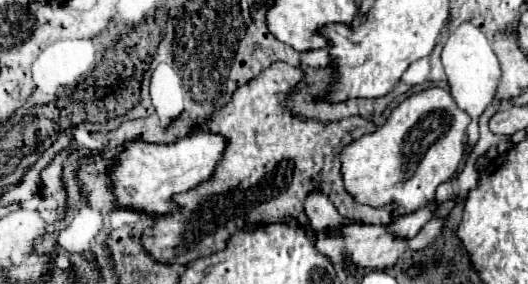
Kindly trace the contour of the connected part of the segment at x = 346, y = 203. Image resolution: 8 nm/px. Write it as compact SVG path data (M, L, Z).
M283 62L269 66L267 70L263 70L263 74L259 78L255 78L249 84L235 90L231 100L223 108L215 110L213 114L209 114L203 120L203 124L201 124L203 130L223 136L227 146L221 154L221 160L219 160L213 176L209 180L201 182L199 186L191 188L189 192L175 194L173 202L177 208L173 212L169 212L167 216L159 218L151 228L147 228L143 232L141 246L155 262L187 266L189 262L193 262L199 256L207 256L211 252L223 250L227 238L247 224L255 226L255 224L279 222L279 224L291 224L291 226L305 226L307 216L303 212L303 200L313 190L321 190L323 194L327 194L331 198L331 202L335 204L335 208L345 218L353 218L353 220L359 220L365 224L381 224L381 222L389 222L393 218L391 206L385 206L379 210L369 208L369 206L359 206L343 190L341 172L339 172L341 170L339 156L341 156L343 148L353 144L361 136L371 134L375 130L375 124L369 120L363 120L359 116L353 116L353 118L347 118L341 122L331 122L331 124L291 118L287 114L287 110L281 106L281 102L283 102L285 94L289 92L289 88L295 86L299 80L301 80L299 68L287 66Z

